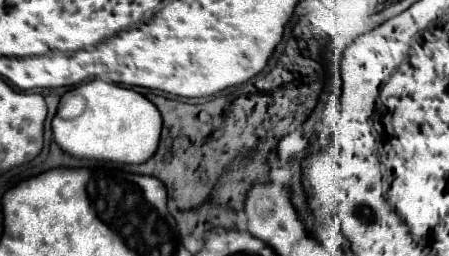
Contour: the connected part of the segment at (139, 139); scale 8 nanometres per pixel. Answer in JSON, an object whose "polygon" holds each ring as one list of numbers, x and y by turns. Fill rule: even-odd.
{"polygon":[[95,79,69,90,61,99,67,100,61,100,51,121,51,131,55,143,65,153,89,161,115,161,127,165,145,163,155,155,161,135,161,113,141,93]]}

